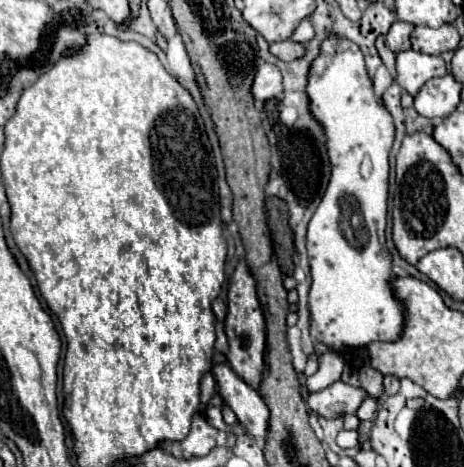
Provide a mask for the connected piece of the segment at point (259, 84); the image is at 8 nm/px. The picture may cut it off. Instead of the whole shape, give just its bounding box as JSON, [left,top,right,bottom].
[252,63,282,101]

